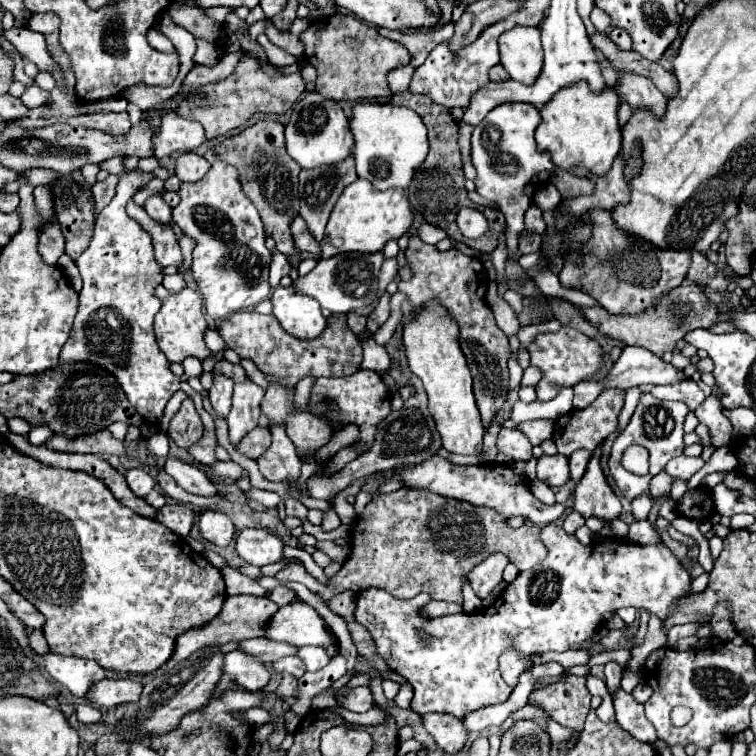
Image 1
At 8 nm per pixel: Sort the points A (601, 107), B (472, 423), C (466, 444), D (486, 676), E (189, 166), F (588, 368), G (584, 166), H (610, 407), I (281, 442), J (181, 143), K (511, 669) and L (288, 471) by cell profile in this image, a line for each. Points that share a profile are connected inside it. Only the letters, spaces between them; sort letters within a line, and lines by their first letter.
A G
B C
D
E
F
H
I L
J
K

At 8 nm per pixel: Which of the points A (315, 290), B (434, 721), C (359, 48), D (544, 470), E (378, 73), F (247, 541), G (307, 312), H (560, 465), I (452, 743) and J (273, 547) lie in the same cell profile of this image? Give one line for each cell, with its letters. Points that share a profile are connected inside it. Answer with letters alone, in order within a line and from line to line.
A
B I
C E
D H
F J
G

